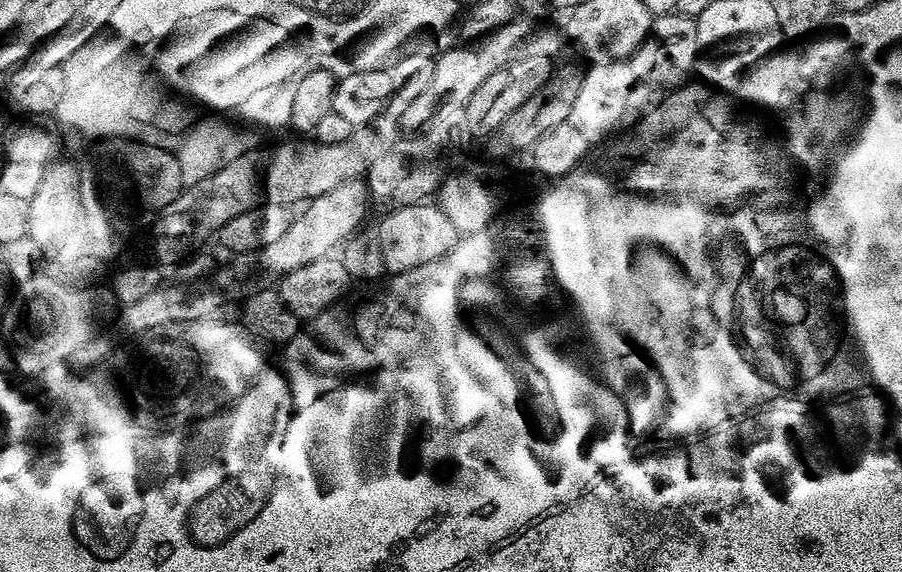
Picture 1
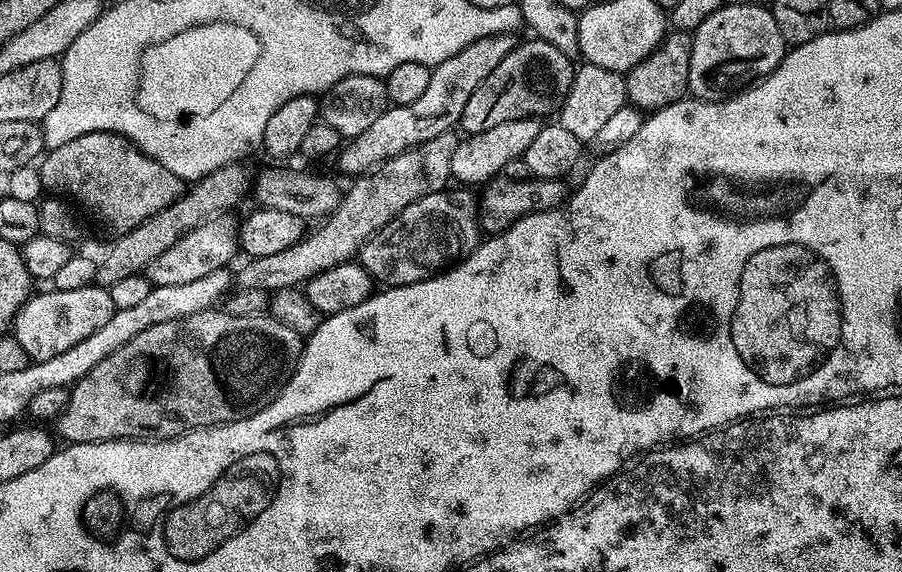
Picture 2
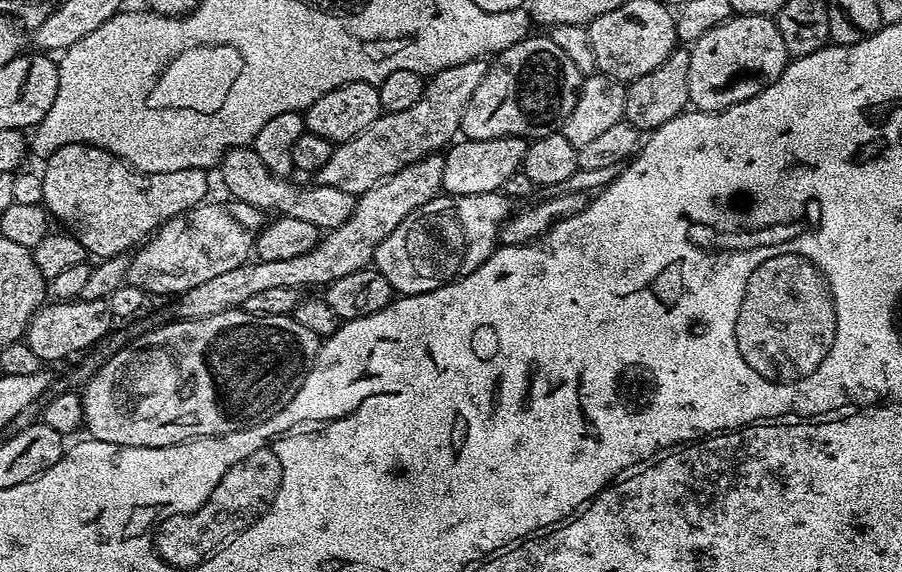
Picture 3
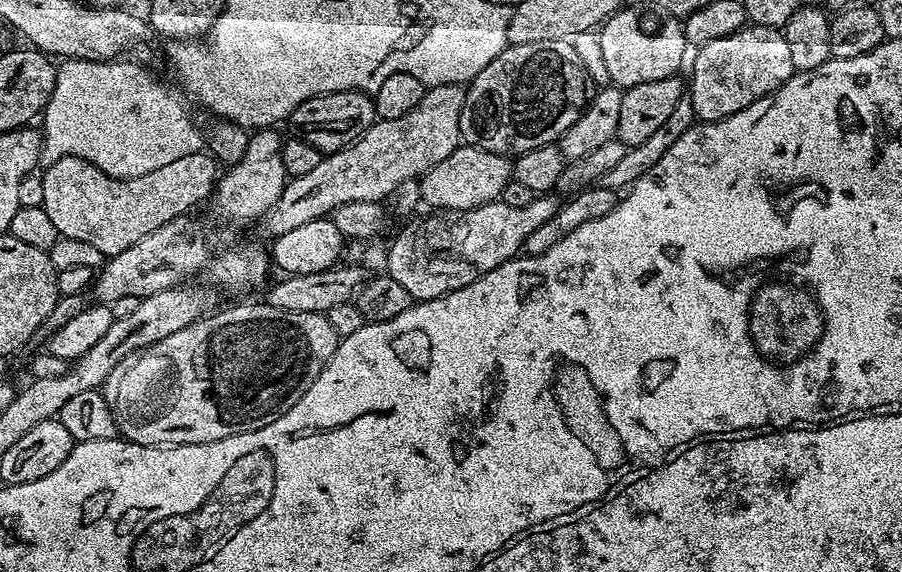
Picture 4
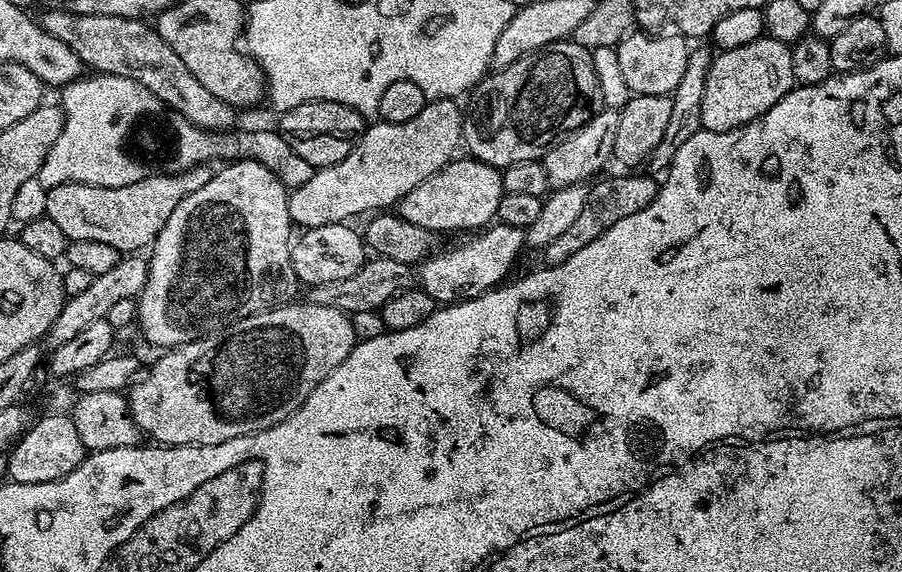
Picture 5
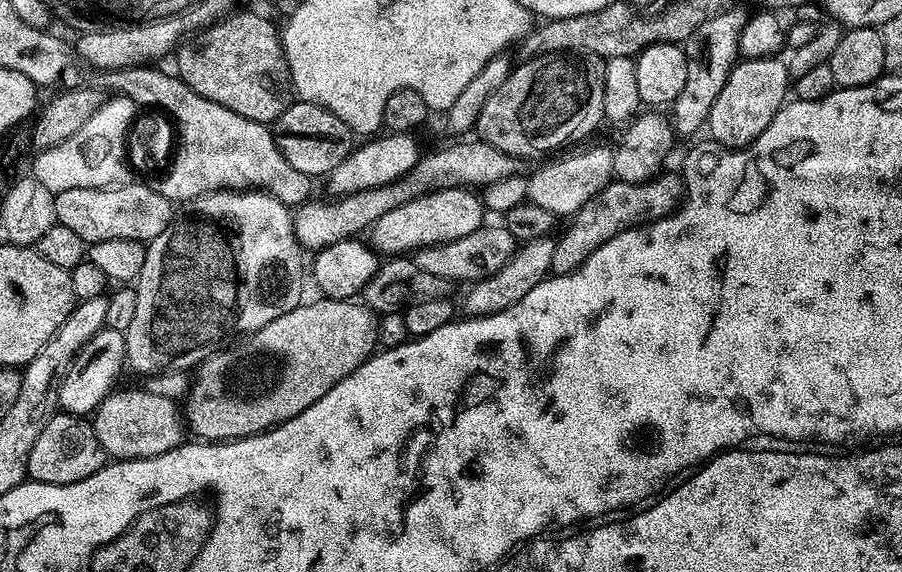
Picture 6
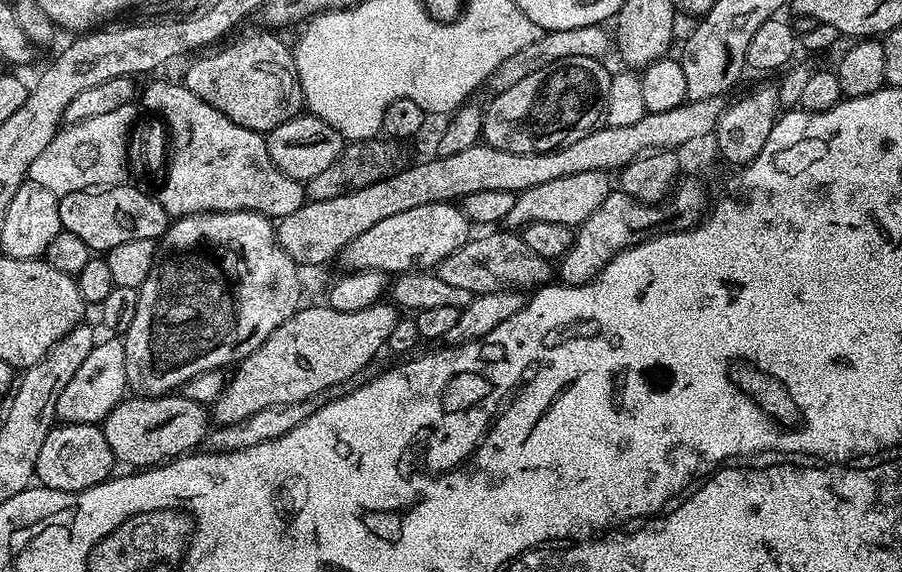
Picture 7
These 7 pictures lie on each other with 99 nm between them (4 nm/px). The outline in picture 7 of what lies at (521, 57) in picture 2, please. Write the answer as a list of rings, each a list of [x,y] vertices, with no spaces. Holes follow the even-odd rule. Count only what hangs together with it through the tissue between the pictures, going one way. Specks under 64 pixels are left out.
[[[571,56],[554,62],[550,66],[542,66],[542,70],[537,70],[534,74],[522,78],[522,82],[510,86],[510,90],[495,93],[491,97],[492,101],[483,109],[483,143],[518,154],[530,154],[549,152],[555,148],[561,148],[564,144],[578,142],[578,138],[586,138],[586,134],[601,127],[606,116],[612,76],[602,65],[600,60],[594,58]]]

